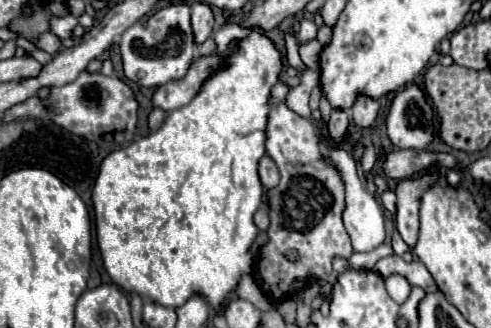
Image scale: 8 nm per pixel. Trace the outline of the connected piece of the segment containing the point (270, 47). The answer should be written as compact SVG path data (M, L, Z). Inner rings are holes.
M227 23L213 39L221 63L205 79L199 93L189 105L171 111L153 135L109 153L99 167L92 191L97 243L107 273L121 289L145 295L165 307L179 307L193 293L201 293L219 309L235 291L239 277L253 273L249 247L259 233L253 215L263 201L257 167L265 155L271 87L279 81L283 61L275 43L257 27Z

